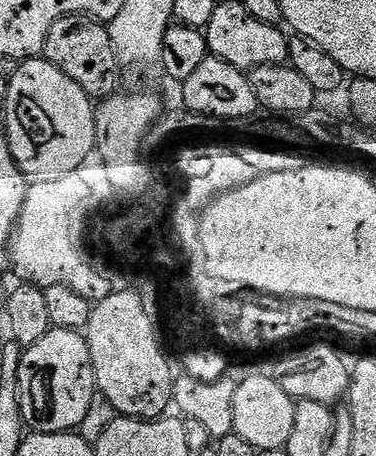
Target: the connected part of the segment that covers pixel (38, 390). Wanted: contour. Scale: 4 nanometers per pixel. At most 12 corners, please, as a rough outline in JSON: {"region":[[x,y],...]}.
{"region":[[52,327],[23,349],[20,417],[79,429],[98,395],[87,335]]}

